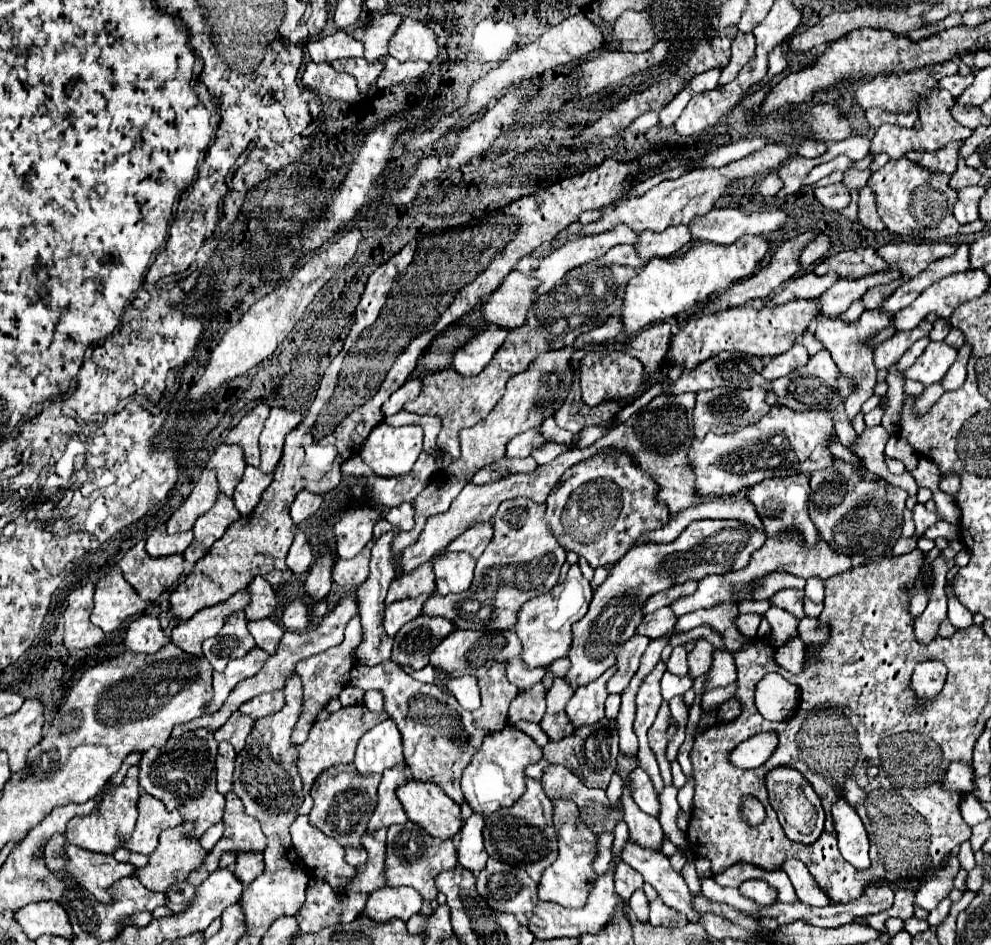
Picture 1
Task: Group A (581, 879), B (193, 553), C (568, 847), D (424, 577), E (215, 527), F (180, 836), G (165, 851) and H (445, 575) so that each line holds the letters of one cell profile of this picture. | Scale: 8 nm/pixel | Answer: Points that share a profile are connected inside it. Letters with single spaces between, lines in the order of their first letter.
A C
B E
D
F G
H

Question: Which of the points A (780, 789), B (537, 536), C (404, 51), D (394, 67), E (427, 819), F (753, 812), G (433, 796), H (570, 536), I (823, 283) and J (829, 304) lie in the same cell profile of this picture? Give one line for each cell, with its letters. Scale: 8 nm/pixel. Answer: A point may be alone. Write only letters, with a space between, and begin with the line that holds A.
A
B
C
D
E G
F
H
I
J

